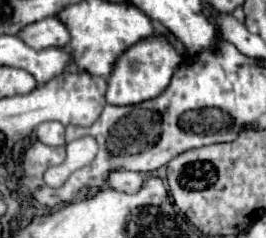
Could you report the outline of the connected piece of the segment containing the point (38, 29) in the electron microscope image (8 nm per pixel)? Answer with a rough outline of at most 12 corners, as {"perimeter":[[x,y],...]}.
{"perimeter":[[58,17],[32,23],[18,35],[34,49],[68,47],[70,33]]}

